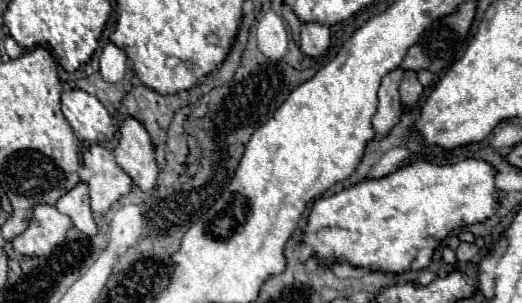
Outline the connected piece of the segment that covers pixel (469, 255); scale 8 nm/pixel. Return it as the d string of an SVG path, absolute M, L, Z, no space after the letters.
M461 243L455 251L457 263L469 263L479 253L479 247L475 243Z

